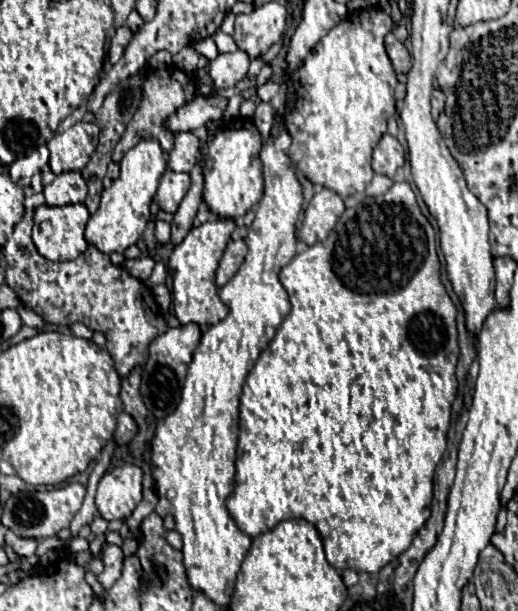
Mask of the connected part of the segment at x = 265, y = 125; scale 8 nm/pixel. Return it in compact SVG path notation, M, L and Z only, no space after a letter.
M259 102L259 104L257 104L255 116L253 116L253 124L257 126L257 130L261 132L261 136L263 136L263 138L267 138L267 136L269 136L269 132L271 132L273 116L275 116L275 112L273 112L271 104L265 104L265 102Z

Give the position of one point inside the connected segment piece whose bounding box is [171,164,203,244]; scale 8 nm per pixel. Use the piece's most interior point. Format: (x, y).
(183, 220)

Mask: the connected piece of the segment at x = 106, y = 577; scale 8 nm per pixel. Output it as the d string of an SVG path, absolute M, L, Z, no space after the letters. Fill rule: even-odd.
M109 544L105 548L105 554L103 554L103 564L105 564L105 570L99 576L99 582L103 584L105 590L109 590L121 576L121 570L123 570L123 550L119 546Z

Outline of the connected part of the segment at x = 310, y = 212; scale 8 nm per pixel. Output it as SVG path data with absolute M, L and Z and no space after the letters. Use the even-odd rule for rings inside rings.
M319 188L309 206L305 208L303 226L299 230L301 240L307 242L309 246L315 242L323 242L331 228L337 224L343 210L345 210L343 198L337 192L329 188Z

